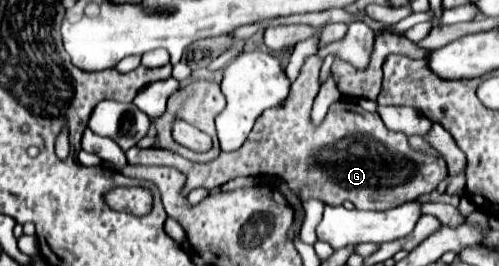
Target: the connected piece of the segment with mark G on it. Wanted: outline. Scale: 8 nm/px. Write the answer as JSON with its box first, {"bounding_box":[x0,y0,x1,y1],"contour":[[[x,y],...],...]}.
{"bounding_box":[125,53,447,211],"contour":[[[317,53],[309,55],[299,71],[299,77],[293,81],[291,95],[283,103],[283,107],[265,111],[259,117],[259,121],[255,123],[245,145],[233,153],[221,153],[217,159],[213,159],[209,163],[195,163],[195,161],[189,161],[167,149],[131,147],[129,151],[125,151],[127,163],[131,163],[131,165],[167,165],[167,167],[179,169],[181,173],[187,175],[187,185],[183,189],[185,195],[195,187],[207,187],[207,189],[221,187],[235,177],[277,175],[279,179],[283,179],[287,183],[287,187],[299,197],[301,203],[309,201],[309,199],[319,199],[325,205],[341,205],[343,201],[351,201],[361,211],[387,211],[387,209],[399,207],[401,203],[415,201],[421,195],[433,191],[443,179],[447,179],[447,163],[443,159],[433,159],[433,157],[415,153],[409,147],[407,137],[403,133],[389,131],[377,113],[369,113],[363,107],[359,107],[357,103],[331,105],[323,123],[319,127],[313,127],[311,110],[320,89],[320,69],[321,59],[317,57]]]}

